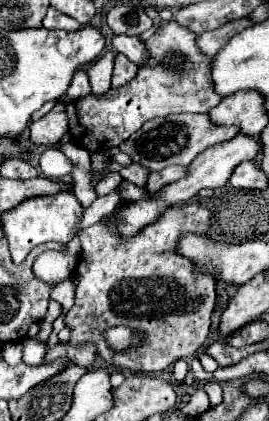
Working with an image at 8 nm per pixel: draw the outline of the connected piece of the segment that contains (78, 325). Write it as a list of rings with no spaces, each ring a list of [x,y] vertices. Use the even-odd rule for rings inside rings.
[[[200,204],[172,206],[164,210],[164,214],[150,226],[142,228],[136,236],[124,238],[114,226],[114,214],[104,216],[90,228],[78,232],[82,242],[82,260],[78,264],[78,286],[76,286],[76,302],[72,310],[66,314],[66,326],[72,328],[72,344],[78,342],[94,342],[98,346],[100,356],[108,364],[116,364],[122,368],[130,368],[136,372],[162,372],[172,362],[180,358],[188,358],[194,354],[210,330],[210,316],[216,306],[216,280],[212,280],[212,272],[196,272],[192,260],[184,260],[176,252],[176,244],[180,236],[186,234],[208,234],[210,232],[212,212]],[[114,326],[126,326],[144,336],[144,344],[132,348],[132,352],[112,352],[108,342],[104,340],[104,332]]]

